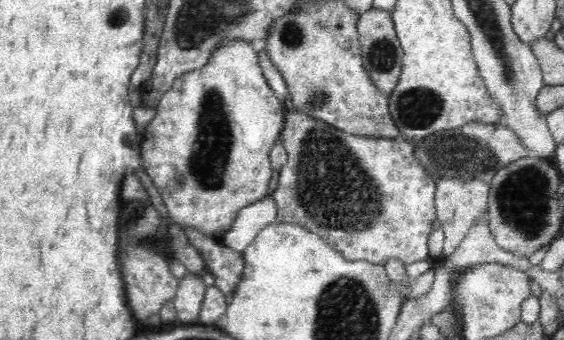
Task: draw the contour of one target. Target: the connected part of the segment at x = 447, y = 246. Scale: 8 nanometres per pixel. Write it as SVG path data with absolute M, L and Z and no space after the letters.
M443 176L435 178L436 182L436 200L434 201L437 209L437 221L439 227L444 231L443 255L451 256L453 252L467 237L467 233L479 223L479 217L483 212L483 205L487 199L490 190L490 184L483 180L457 180L449 179Z

